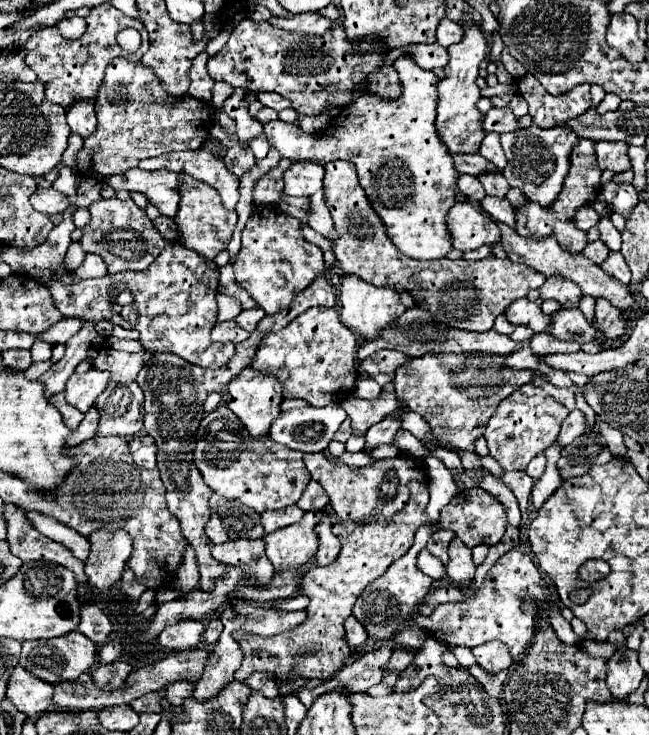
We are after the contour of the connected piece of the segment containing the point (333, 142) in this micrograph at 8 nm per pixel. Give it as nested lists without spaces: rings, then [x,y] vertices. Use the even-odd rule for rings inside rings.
[[[409,56],[395,60],[403,94],[397,100],[381,100],[373,94],[361,94],[351,106],[341,110],[337,118],[331,118],[321,136],[303,132],[297,124],[281,120],[265,124],[269,144],[279,150],[283,158],[293,162],[331,162],[347,160],[357,166],[359,184],[363,186],[371,208],[385,224],[385,232],[391,242],[409,258],[437,260],[447,256],[451,236],[445,226],[449,208],[457,202],[453,184],[455,168],[453,156],[435,132],[437,116],[437,76],[429,70],[421,70]]]

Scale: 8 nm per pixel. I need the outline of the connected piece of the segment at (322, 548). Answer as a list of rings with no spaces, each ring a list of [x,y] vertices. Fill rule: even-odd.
[[[325,514],[317,526],[317,534],[319,534],[319,550],[317,550],[317,566],[329,566],[341,550],[339,540],[335,538],[335,534],[331,532],[331,520],[329,514]]]

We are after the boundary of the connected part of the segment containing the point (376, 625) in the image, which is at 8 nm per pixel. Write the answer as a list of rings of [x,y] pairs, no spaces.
[[[421,526],[419,532],[417,532],[417,538],[415,538],[415,544],[409,548],[409,552],[403,558],[399,558],[391,568],[387,568],[387,572],[383,576],[379,576],[371,584],[367,584],[363,594],[355,602],[353,616],[367,628],[369,638],[391,640],[391,636],[395,632],[399,632],[401,628],[407,626],[407,622],[411,620],[411,614],[415,612],[417,604],[427,596],[433,580],[429,580],[429,576],[425,576],[417,568],[417,554],[425,548],[425,544],[429,540],[429,534],[431,534],[429,526],[425,526],[425,528]]]

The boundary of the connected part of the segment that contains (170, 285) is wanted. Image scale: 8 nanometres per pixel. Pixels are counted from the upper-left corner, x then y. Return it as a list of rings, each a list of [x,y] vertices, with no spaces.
[[[167,242],[159,258],[141,272],[117,272],[101,276],[99,280],[79,280],[75,284],[63,286],[61,282],[47,282],[47,288],[53,294],[57,310],[65,318],[79,318],[79,320],[109,320],[117,326],[137,330],[141,334],[139,342],[147,352],[171,352],[187,360],[189,364],[197,364],[201,368],[219,368],[229,362],[229,358],[235,354],[233,344],[219,344],[211,340],[211,328],[217,324],[217,284],[219,284],[219,272],[209,268],[209,264],[195,254],[193,250],[187,250],[179,242]]]

